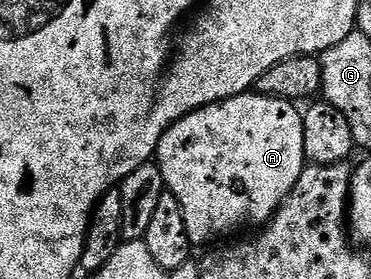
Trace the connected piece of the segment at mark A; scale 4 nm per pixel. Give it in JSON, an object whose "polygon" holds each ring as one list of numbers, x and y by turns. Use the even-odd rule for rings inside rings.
{"polygon":[[256,92,240,94,234,98,205,106,201,110,192,110,190,114,183,116,175,124,171,124,159,140,155,161,163,172,166,191,173,194,175,200,179,200,179,208,183,208,183,220,187,220,187,236,190,243,194,247,205,246,208,242,215,241,220,234,229,234,232,230,243,229,244,226,261,228,273,221,273,216,277,213,281,202,291,192,291,188,295,188,299,176,305,171,307,165,305,149,303,148,303,114,294,103,282,98,268,98]]}

